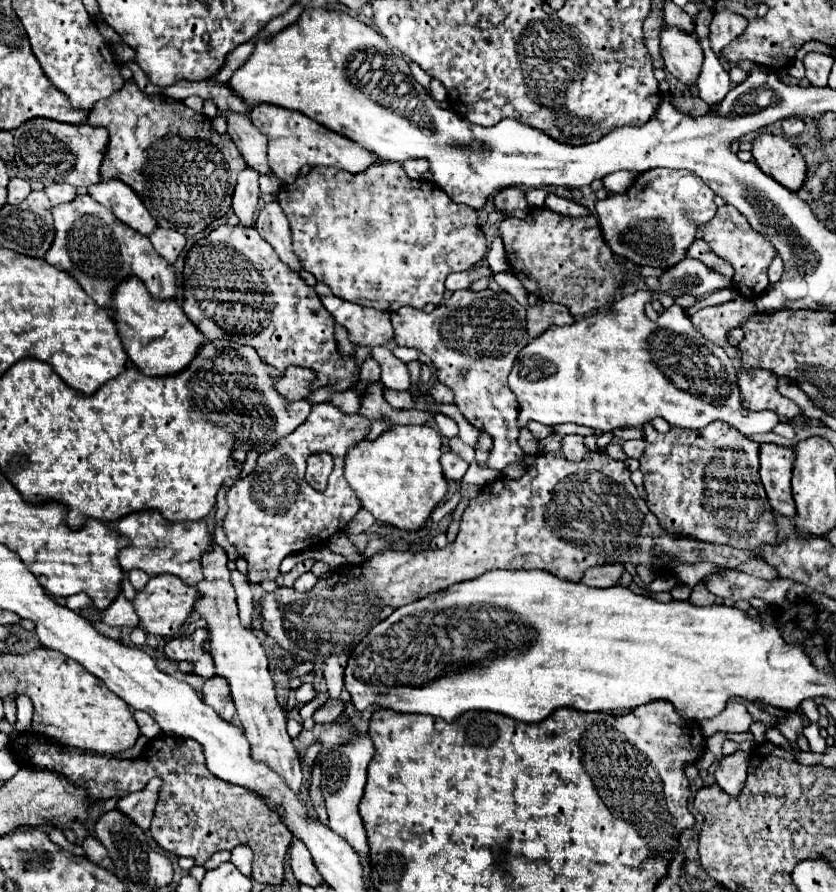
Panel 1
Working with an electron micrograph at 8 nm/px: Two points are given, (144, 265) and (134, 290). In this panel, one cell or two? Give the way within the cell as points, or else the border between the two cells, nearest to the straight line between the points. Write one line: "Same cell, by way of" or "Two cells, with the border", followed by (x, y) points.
Two cells, with the border (113, 308), (113, 292), (116, 292), (117, 286), (120, 286), (130, 277), (138, 278), (147, 288), (151, 298), (160, 300)

